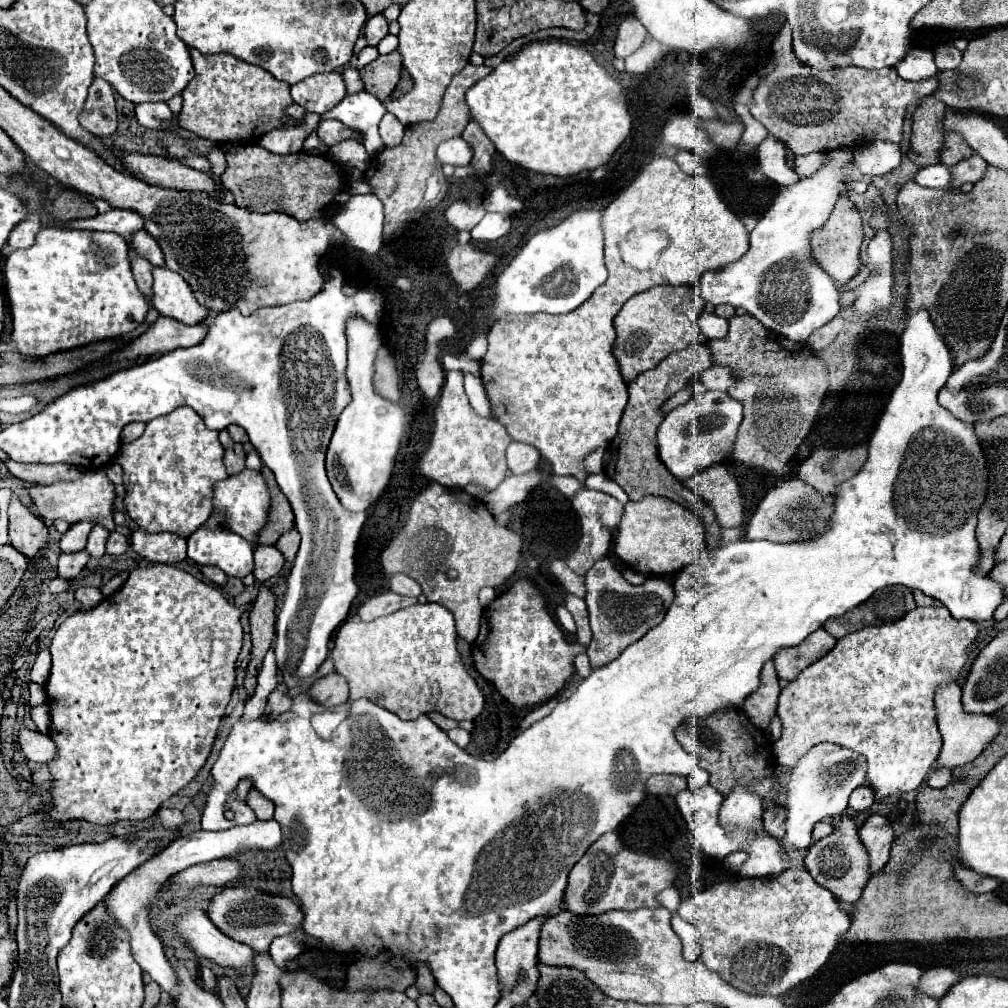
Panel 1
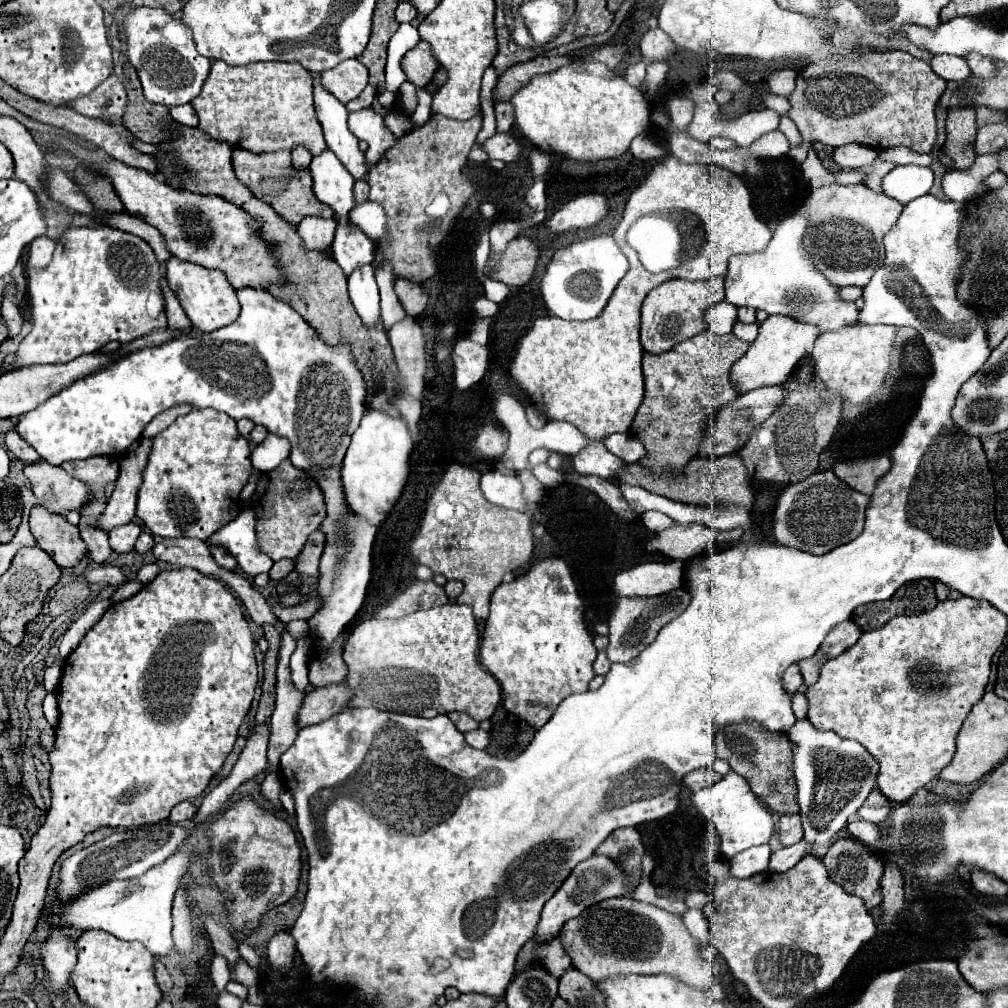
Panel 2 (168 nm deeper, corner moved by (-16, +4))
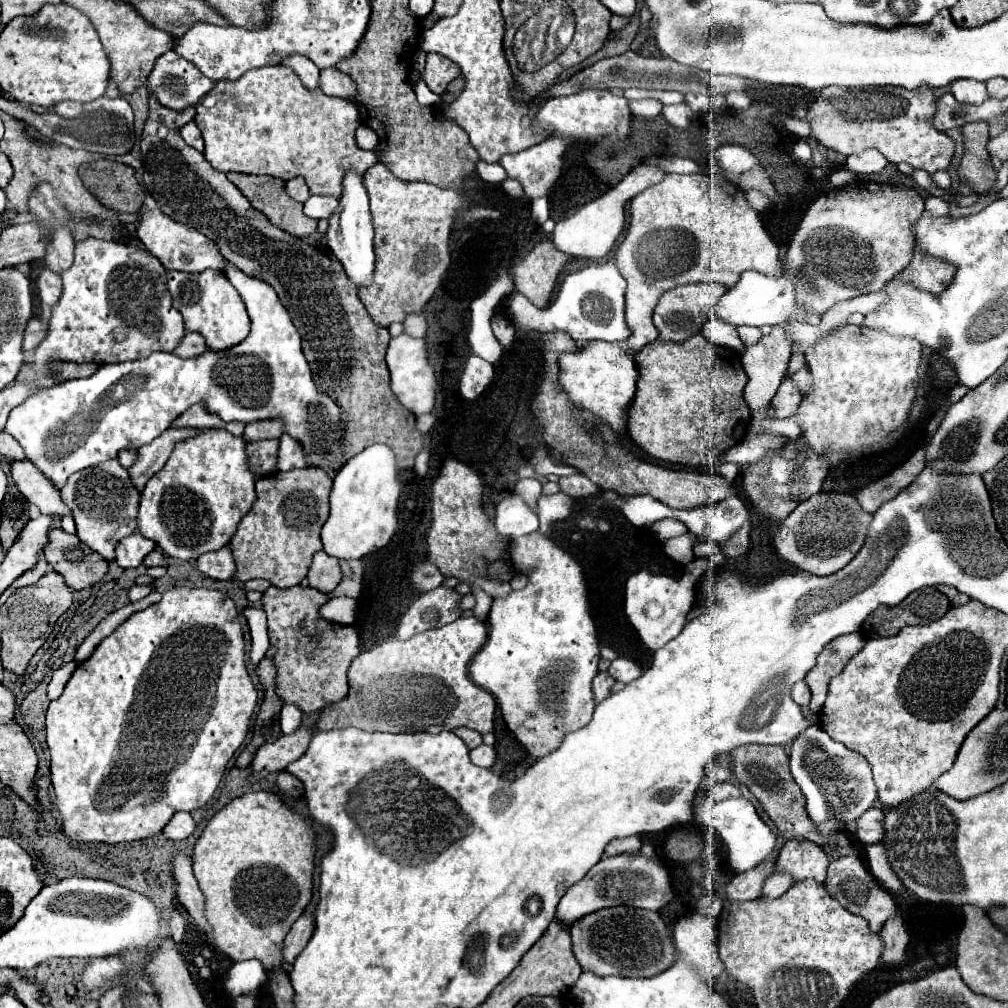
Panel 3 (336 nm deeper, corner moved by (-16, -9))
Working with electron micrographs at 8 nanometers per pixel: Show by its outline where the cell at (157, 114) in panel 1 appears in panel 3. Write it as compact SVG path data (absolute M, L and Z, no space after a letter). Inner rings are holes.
M192 121L192 123L188 123L188 125L184 125L184 127L180 129L180 135L184 137L184 141L186 141L190 147L194 147L196 151L204 151L202 135L200 135L200 129L196 127L196 123L194 123L194 121Z

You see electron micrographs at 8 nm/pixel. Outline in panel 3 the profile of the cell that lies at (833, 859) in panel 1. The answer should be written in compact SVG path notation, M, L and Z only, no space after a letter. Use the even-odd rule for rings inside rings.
M846 855L840 859L834 859L828 867L828 881L826 881L828 893L850 913L864 917L870 923L870 929L874 933L880 933L884 923L896 913L896 903L892 895L872 877L868 867L856 857L856 855Z

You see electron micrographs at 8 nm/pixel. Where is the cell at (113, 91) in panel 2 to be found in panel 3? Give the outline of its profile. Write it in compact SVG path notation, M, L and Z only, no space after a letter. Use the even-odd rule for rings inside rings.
M62 101L60 105L54 107L54 111L60 117L78 117L82 113L82 103L78 103L78 101Z

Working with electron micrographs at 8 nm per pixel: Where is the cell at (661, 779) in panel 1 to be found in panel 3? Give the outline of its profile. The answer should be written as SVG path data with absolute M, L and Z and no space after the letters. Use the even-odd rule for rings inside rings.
M716 783L710 793L712 793L714 801L724 801L724 799L730 799L730 797L740 797L740 789L734 783Z

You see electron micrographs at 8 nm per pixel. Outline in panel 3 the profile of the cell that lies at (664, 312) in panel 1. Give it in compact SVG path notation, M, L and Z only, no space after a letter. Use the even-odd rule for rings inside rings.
M690 283L666 291L654 309L654 325L660 331L658 341L684 341L692 333L700 333L704 323L712 317L712 309L724 291L726 287L720 283Z

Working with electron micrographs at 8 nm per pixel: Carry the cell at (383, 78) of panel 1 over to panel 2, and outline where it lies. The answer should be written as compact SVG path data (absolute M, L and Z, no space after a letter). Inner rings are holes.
M422 40L402 58L402 70L408 82L412 82L416 88L424 88L432 80L436 68L438 64L430 52L430 44Z

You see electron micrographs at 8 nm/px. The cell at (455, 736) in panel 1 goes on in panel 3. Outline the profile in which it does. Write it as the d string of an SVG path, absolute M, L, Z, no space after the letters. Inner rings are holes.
M482 743L482 745L478 745L476 749L470 751L470 759L472 759L474 765L484 767L484 769L490 769L490 767L494 765L496 753L494 753L494 749L492 749L490 745L484 745L484 743Z

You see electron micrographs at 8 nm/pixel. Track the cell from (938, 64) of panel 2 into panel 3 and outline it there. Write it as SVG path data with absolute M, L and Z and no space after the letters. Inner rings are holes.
M954 81L948 91L956 97L956 101L970 105L980 105L990 97L986 85L980 81Z

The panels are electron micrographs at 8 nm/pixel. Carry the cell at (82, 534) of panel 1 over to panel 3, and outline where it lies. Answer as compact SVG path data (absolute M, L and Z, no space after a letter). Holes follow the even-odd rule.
M172 427L172 429L166 429L160 437L156 437L156 441L152 441L148 445L142 445L138 449L136 463L128 469L130 477L132 477L132 483L142 491L142 487L148 483L148 479L166 465L174 445L180 443L180 441L186 441L190 437L196 437L196 433L202 433L202 429Z

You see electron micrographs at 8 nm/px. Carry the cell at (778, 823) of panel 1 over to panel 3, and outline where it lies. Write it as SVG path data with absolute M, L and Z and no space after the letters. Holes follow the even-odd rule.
M788 841L778 855L776 871L792 875L796 883L814 879L816 883L824 885L828 863L830 857L824 853L824 849L812 845L812 841Z

